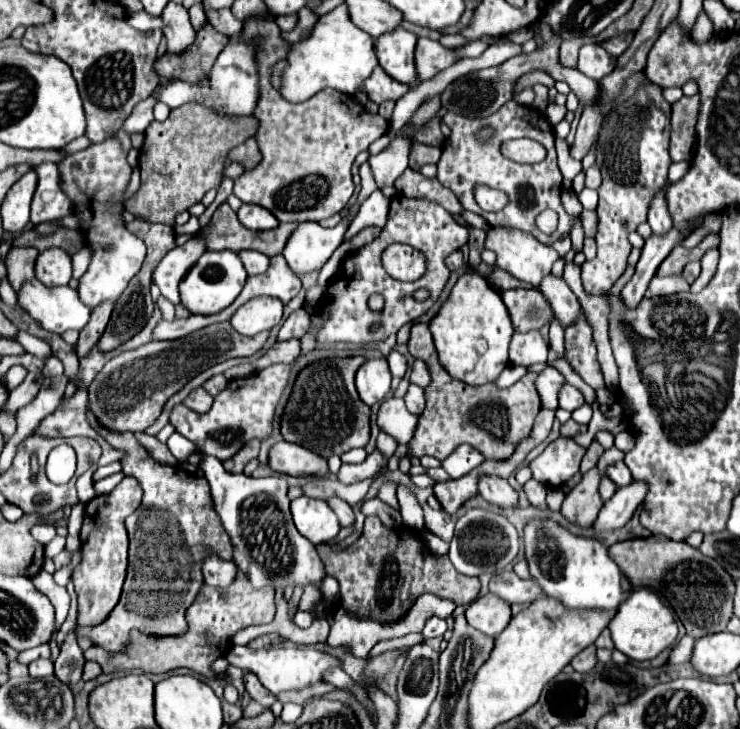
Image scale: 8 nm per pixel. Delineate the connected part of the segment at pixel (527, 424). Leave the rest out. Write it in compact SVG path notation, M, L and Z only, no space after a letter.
M416 322L412 326L408 352L414 358L424 360L432 376L432 382L424 388L426 412L418 418L414 438L408 444L410 458L422 458L422 456L446 458L460 444L470 444L490 460L492 458L504 460L514 452L518 442L530 434L534 418L540 412L540 400L534 386L536 372L526 374L510 388L498 388L494 382L482 386L468 386L460 380L454 380L440 366L428 324L422 322Z

